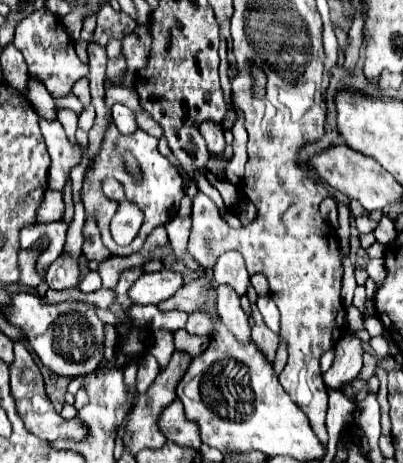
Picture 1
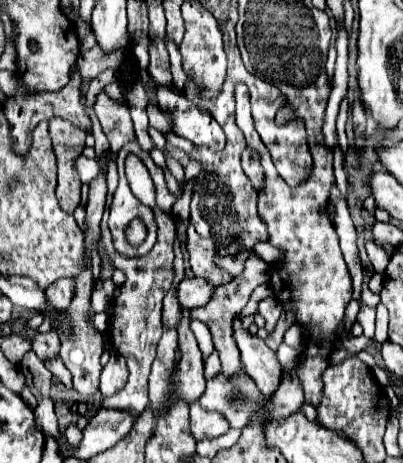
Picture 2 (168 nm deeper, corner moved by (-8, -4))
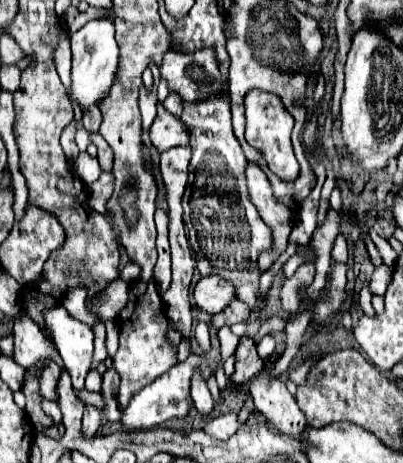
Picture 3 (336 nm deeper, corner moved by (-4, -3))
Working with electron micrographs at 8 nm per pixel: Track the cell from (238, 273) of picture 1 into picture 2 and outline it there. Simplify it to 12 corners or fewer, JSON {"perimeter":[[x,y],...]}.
{"perimeter":[[264,299],[258,313],[266,319],[268,335],[274,331],[282,305],[276,299]]}

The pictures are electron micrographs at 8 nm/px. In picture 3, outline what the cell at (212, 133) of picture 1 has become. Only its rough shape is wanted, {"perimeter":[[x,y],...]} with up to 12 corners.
{"perimeter":[[164,112],[150,128],[150,140],[160,152],[188,144],[188,128],[178,116]]}

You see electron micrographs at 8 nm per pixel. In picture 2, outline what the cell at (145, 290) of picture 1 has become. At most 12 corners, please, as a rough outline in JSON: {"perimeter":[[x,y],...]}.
{"perimeter":[[184,279],[178,301],[186,309],[204,307],[214,287],[204,279]]}

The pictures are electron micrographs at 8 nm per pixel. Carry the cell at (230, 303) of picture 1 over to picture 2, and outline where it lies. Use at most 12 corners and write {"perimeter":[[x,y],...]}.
{"perimeter":[[234,319],[242,365],[264,397],[282,381],[276,353]]}

